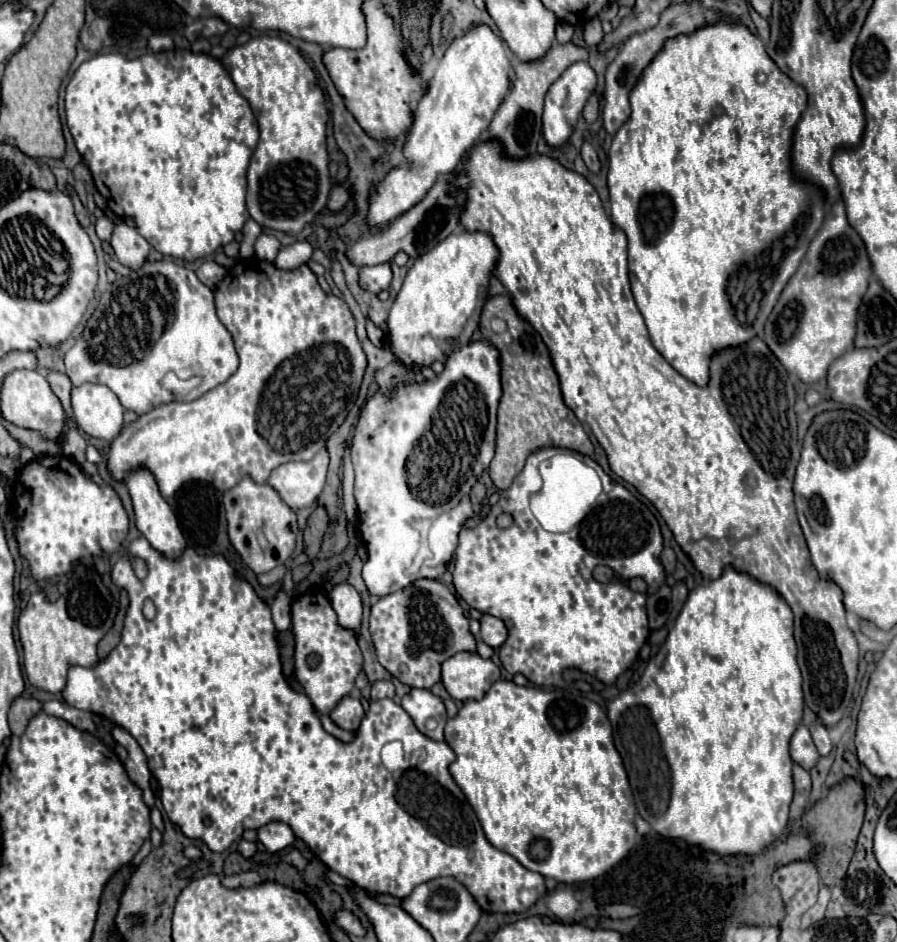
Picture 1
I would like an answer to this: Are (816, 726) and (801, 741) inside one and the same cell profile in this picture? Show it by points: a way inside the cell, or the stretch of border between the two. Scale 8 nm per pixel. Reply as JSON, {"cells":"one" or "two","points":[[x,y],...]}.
{"cells":"two","points":[[807,723],[815,747],[822,756]]}

